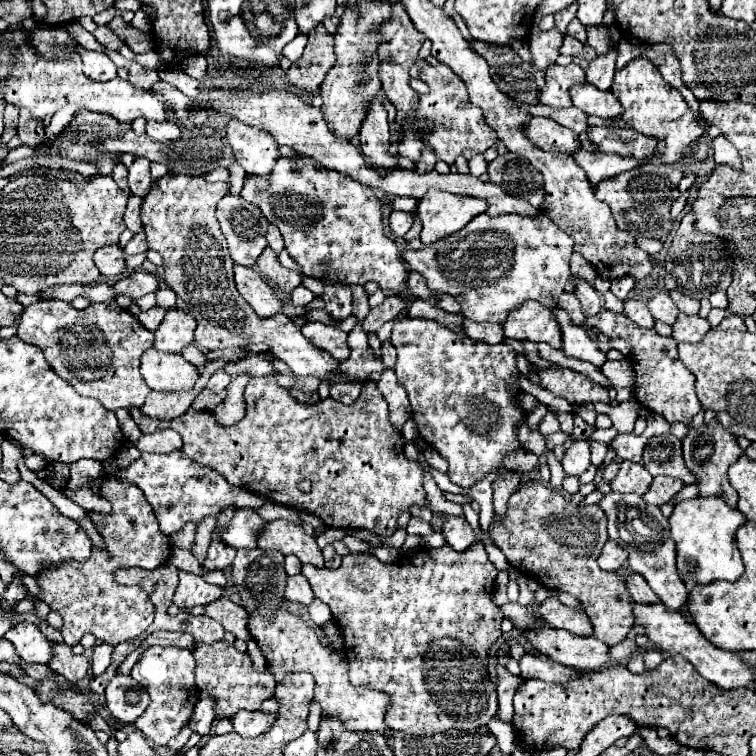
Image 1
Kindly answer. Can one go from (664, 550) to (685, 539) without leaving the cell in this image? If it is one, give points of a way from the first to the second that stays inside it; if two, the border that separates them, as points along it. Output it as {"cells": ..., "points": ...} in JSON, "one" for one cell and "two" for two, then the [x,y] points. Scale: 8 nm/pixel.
{"cells":"two","points":[[668,518],[670,536],[675,542],[677,573],[684,581],[684,586],[687,593],[689,593]]}

